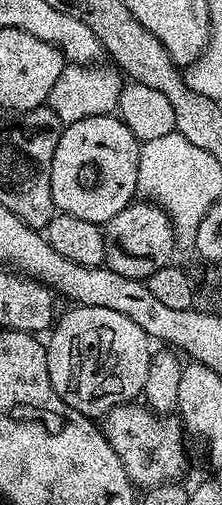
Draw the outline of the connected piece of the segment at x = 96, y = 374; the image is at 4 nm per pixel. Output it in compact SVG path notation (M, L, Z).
M75 306L75 309L65 313L63 321L61 320L62 316L50 333L52 336L51 344L49 340L47 361L53 386L67 403L86 416L99 418L108 410L144 395L151 369L153 340L137 322L123 313L117 313L116 310L84 306Z

